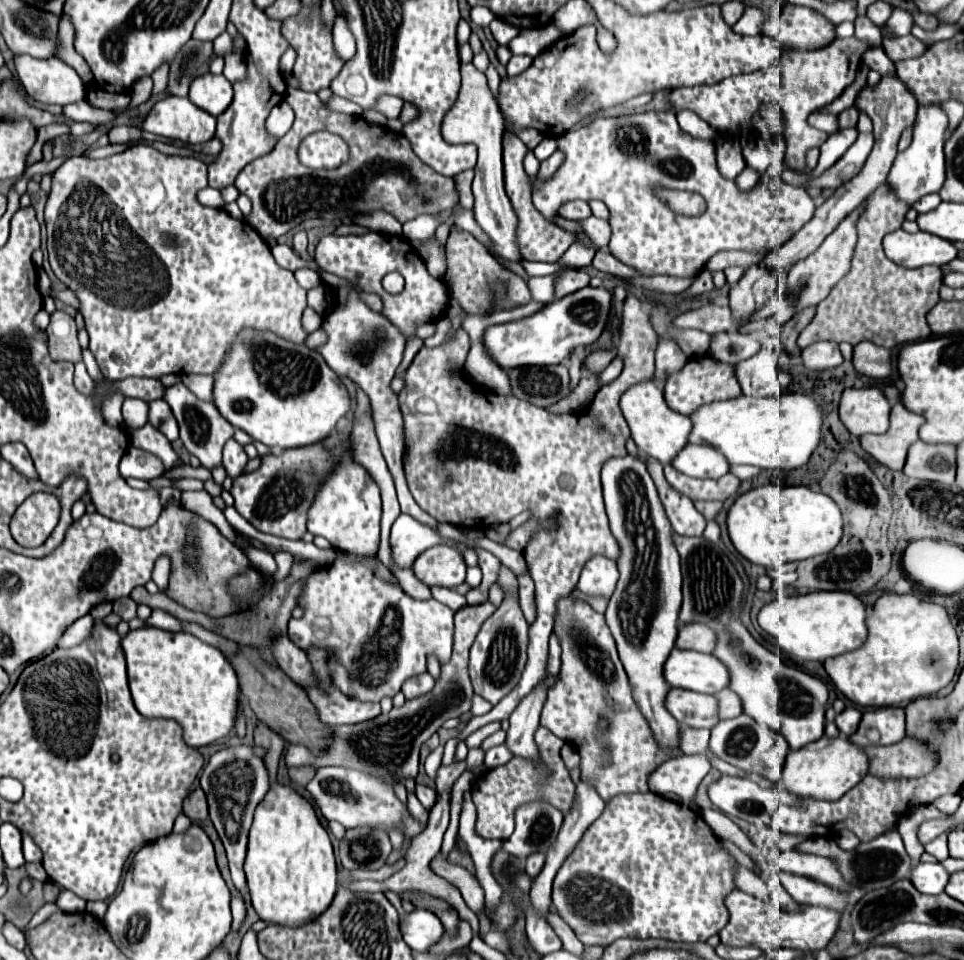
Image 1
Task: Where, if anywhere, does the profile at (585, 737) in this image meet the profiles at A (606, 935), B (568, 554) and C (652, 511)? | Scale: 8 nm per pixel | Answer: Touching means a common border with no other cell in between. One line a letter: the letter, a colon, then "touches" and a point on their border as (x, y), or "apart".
A: touches (626, 793)
B: touches (557, 611)
C: touches (631, 685)

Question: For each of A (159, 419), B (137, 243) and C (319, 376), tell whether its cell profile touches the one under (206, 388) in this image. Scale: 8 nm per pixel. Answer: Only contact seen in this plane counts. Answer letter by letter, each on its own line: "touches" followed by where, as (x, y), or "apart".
A: apart
B: touches (198, 373)
C: touches (213, 387)

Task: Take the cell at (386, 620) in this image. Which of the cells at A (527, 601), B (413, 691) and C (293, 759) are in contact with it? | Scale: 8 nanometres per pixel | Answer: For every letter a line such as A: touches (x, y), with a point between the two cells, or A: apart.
A: apart
B: touches (409, 677)
C: touches (453, 639)

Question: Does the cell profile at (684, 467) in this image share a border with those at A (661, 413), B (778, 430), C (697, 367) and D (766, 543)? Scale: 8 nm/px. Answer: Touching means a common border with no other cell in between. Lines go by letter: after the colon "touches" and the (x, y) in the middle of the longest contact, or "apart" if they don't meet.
A: touches (679, 452)
B: touches (714, 450)
C: apart
D: apart

